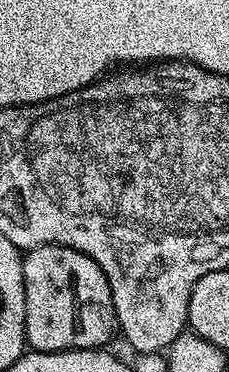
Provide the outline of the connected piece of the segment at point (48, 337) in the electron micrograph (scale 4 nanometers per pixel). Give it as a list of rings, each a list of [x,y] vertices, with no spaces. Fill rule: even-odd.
[[[66,245],[39,246],[27,251],[24,259],[24,291],[26,292],[26,324],[24,337],[33,351],[49,354],[59,350],[99,350],[107,347],[112,337],[117,337],[114,296],[110,284],[94,264],[89,254],[78,252]]]

